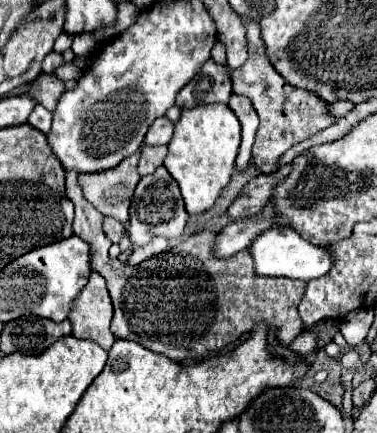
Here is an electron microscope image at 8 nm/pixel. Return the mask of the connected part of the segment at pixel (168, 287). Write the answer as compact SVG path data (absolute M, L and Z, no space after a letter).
M67 172L65 178L67 196L75 204L73 230L91 246L91 268L107 280L115 308L111 332L117 340L131 340L173 360L187 360L207 352L221 352L243 334L249 334L257 322L277 328L277 336L283 344L293 342L301 334L297 304L305 290L303 280L257 276L247 250L225 260L213 258L211 248L217 232L209 230L189 236L175 248L139 266L111 260L101 214L83 198L77 186L77 172Z

